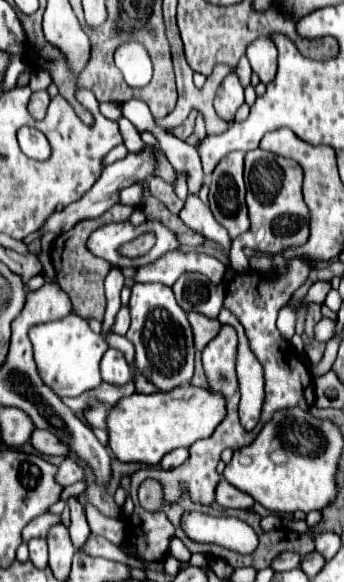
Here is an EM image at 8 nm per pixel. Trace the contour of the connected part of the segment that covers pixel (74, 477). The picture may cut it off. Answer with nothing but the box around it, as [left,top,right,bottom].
[56,458,84,486]

